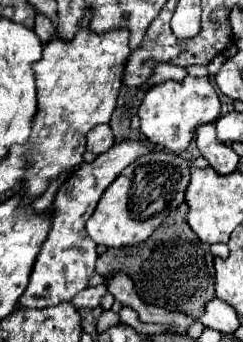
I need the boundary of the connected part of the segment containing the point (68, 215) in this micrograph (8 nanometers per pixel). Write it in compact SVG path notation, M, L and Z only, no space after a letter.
M131 139L131 141L115 143L107 153L99 155L93 163L81 163L79 169L73 173L73 177L67 181L67 185L59 189L53 201L53 207L55 207L53 227L49 231L47 241L41 247L41 253L37 255L25 295L21 295L19 299L21 307L35 307L35 309L53 307L63 301L71 301L79 291L87 287L87 281L95 271L97 245L93 243L93 239L89 239L85 231L85 223L93 215L103 191L117 179L117 175L127 165L131 165L135 159L139 159L147 151L149 149L143 147L141 141Z

